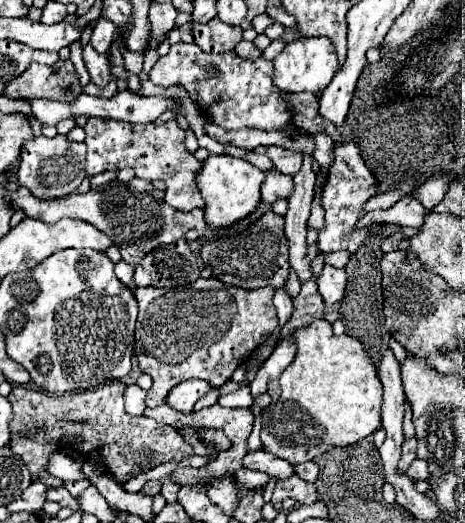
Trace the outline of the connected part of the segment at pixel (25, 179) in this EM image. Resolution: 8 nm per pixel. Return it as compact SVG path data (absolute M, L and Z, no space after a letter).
M55 135L53 139L49 139L49 137L33 137L31 141L27 141L23 145L17 177L19 177L19 183L23 187L27 187L33 197L43 197L43 201L47 197L65 197L65 195L73 193L81 185L85 175L87 175L85 173L85 143L71 143L71 141L67 141L65 135Z

